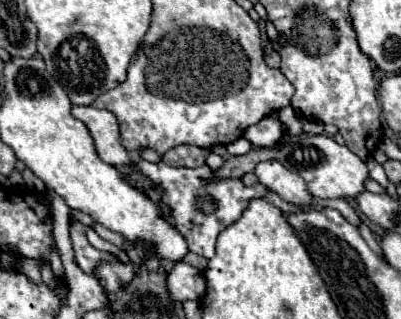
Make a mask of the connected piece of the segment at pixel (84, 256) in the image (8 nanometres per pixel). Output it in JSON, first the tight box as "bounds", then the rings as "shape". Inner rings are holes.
{"bounds":[71,221,113,275],"shape":[[[71,221],[71,241],[73,241],[73,249],[75,249],[75,263],[87,273],[87,275],[93,275],[95,267],[99,261],[105,261],[105,259],[113,259],[111,253],[105,253],[105,251],[97,251],[95,247],[91,247],[91,243],[87,241],[85,237],[85,225],[79,223],[79,221]]]}

